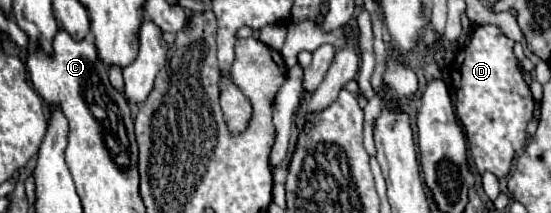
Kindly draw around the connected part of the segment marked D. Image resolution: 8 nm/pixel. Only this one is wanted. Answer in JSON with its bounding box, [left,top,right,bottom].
[449,25,535,179]

